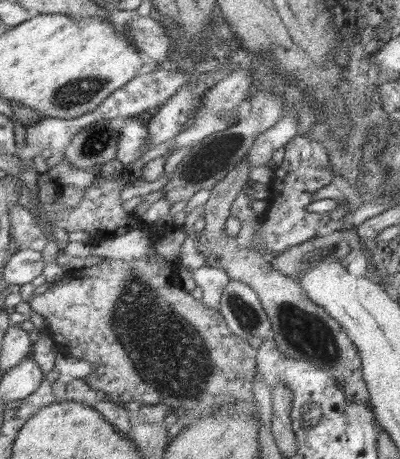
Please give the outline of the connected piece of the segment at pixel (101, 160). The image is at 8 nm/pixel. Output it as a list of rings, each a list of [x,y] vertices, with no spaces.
[[[104,118],[85,126],[65,146],[63,158],[83,170],[94,165],[104,165],[116,158],[119,130],[110,127],[110,119]]]

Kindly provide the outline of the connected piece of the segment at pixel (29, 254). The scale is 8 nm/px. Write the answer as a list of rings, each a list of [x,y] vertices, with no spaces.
[[[28,247],[16,251],[1,270],[1,280],[6,284],[28,284],[42,274],[43,254]]]

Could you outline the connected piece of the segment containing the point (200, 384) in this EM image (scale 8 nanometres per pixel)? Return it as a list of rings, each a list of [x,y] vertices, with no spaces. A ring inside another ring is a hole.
[[[156,223],[147,226],[151,228],[151,254],[134,260],[101,261],[88,269],[82,267],[82,278],[70,274],[66,280],[53,283],[43,294],[33,295],[28,301],[32,311],[48,321],[46,332],[57,342],[61,352],[94,367],[84,381],[90,388],[105,392],[108,400],[121,405],[134,401],[143,406],[158,406],[160,403],[170,406],[172,412],[183,418],[182,428],[202,416],[222,411],[232,402],[242,402],[242,410],[236,412],[259,414],[252,392],[257,350],[229,330],[218,310],[207,308],[198,294],[186,291],[176,273],[176,262],[168,262],[155,250],[164,234],[175,230],[175,224],[159,231]]]

